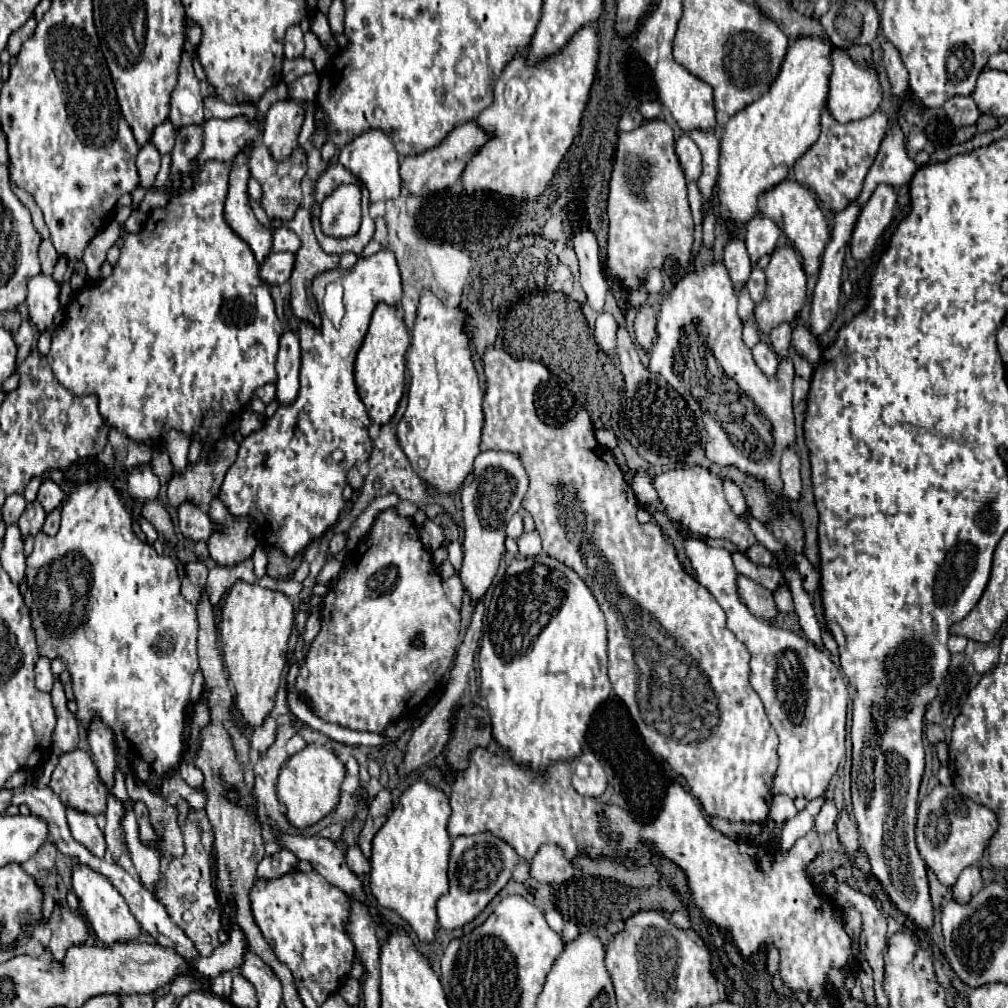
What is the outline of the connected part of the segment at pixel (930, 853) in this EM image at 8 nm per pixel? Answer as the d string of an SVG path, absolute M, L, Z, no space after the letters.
M936 786L920 804L916 842L930 870L944 886L954 886L960 872L982 860L990 838L998 830L998 818L986 806L962 796L954 786Z

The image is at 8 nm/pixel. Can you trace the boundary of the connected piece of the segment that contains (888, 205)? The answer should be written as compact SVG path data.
M880 184L874 190L872 198L864 204L860 218L856 222L856 230L852 234L850 250L856 260L864 260L872 252L876 240L882 236L886 226L892 222L894 208L896 208L894 188L888 184Z

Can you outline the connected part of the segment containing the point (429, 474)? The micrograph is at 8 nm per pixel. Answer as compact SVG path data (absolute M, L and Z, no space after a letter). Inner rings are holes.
M428 288L422 290L418 302L418 314L412 328L412 344L406 354L406 370L410 374L408 386L408 408L396 428L400 448L408 456L414 472L420 474L428 484L440 492L456 492L464 478L472 472L474 458L478 456L480 430L484 424L482 412L482 392L478 384L478 374L472 362L472 332L468 330L470 316L460 308L450 308L446 302L436 298Z

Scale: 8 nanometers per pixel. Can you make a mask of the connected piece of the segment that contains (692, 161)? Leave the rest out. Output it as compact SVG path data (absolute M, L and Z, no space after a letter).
M682 134L676 140L676 156L678 162L686 174L686 180L698 180L702 174L702 154L698 150L698 146L688 138L688 134Z

